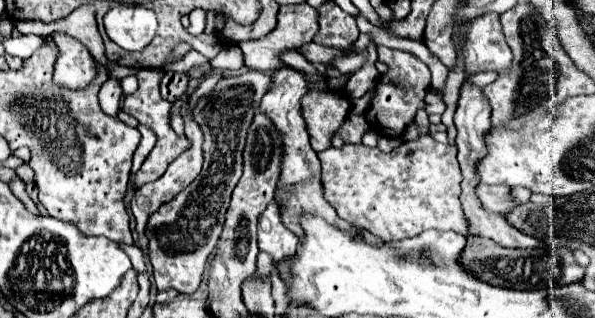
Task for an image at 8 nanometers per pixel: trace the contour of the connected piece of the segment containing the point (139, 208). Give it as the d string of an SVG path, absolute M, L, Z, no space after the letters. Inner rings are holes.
M188 97L182 105L181 109L181 117L184 119L184 129L186 129L186 137L192 141L192 147L188 149L188 151L184 151L180 157L176 157L172 163L170 163L170 167L166 169L166 173L164 173L164 177L162 179L158 179L158 181L154 181L154 183L148 183L148 185L144 185L144 187L140 187L136 193L134 193L134 199L132 199L132 213L134 213L134 217L136 217L136 231L138 231L138 235L140 235L140 245L142 245L142 251L148 255L148 249L146 249L146 237L144 237L144 227L146 227L146 219L148 219L148 215L150 213L154 213L154 211L158 211L166 201L170 201L170 199L174 199L182 189L186 189L196 177L198 177L198 173L200 173L200 169L202 169L202 131L200 131L200 127L196 125L196 121L192 121L192 115L190 114Z

